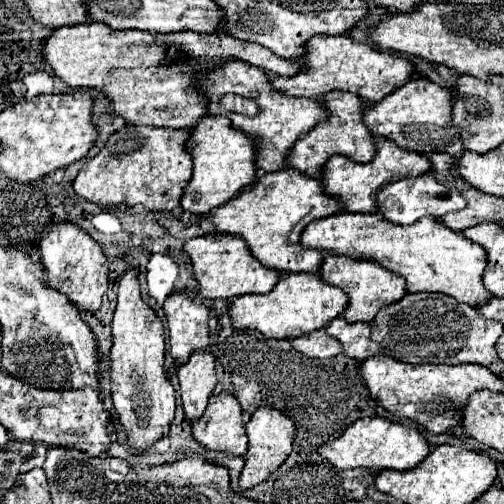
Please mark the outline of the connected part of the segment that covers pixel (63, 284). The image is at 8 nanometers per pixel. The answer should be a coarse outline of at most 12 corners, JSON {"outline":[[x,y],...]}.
{"outline":[[58,223],[40,243],[48,285],[82,311],[108,289],[102,247]]}

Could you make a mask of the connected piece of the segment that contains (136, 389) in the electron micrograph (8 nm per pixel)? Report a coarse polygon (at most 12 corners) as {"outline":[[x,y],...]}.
{"outline":[[120,279],[108,371],[136,453],[174,419],[164,327]]}

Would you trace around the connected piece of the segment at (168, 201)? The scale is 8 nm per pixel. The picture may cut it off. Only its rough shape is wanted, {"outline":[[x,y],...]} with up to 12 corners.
{"outline":[[188,129],[116,131],[74,179],[98,205],[172,211]]}

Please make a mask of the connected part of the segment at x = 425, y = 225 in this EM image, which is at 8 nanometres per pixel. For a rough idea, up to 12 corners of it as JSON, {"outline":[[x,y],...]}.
{"outline":[[436,217],[312,221],[304,247],[374,259],[408,293],[492,299],[484,247]]}

